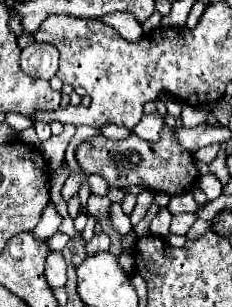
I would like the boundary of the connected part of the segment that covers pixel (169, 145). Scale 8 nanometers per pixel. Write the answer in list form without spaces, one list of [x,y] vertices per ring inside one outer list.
[[[163,127],[161,139],[157,143],[137,139],[137,135],[129,135],[123,141],[111,141],[99,135],[89,141],[83,141],[77,147],[75,157],[87,173],[101,175],[111,187],[121,189],[129,185],[141,185],[153,193],[167,193],[171,197],[183,195],[195,187],[201,173],[195,165],[193,155],[185,151],[169,131],[171,131],[169,127]]]

